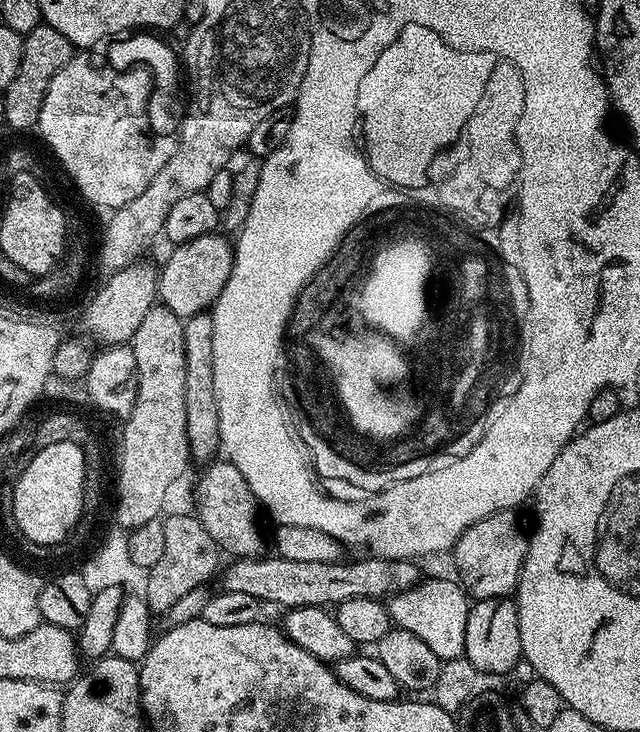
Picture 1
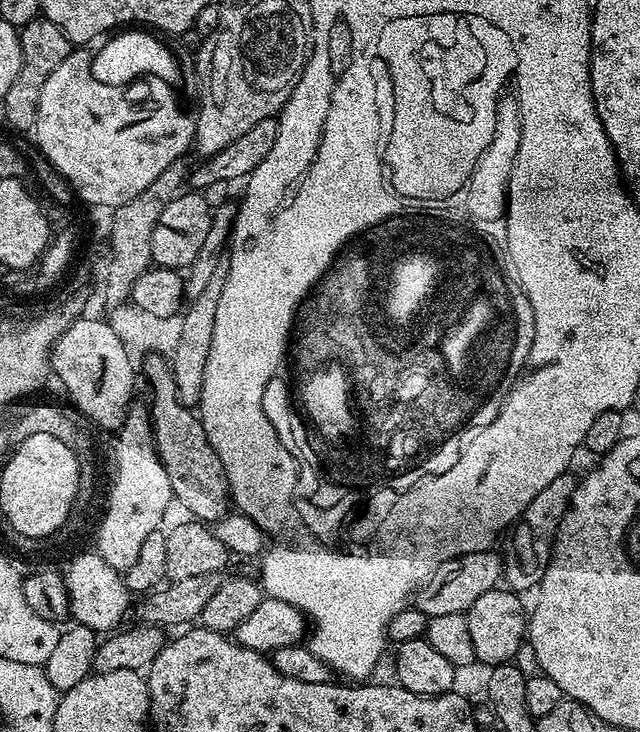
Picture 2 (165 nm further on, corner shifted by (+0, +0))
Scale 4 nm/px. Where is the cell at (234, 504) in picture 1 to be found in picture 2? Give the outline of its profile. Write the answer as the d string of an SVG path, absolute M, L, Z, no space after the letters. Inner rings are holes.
M145 355L142 363L144 376L152 387L150 415L152 432L156 435L156 449L162 466L166 466L166 474L170 474L170 486L175 503L181 504L192 515L189 517L197 521L215 522L229 511L230 493L224 467L214 446L210 446L204 421L189 405L182 403L178 398L171 363L164 356Z

